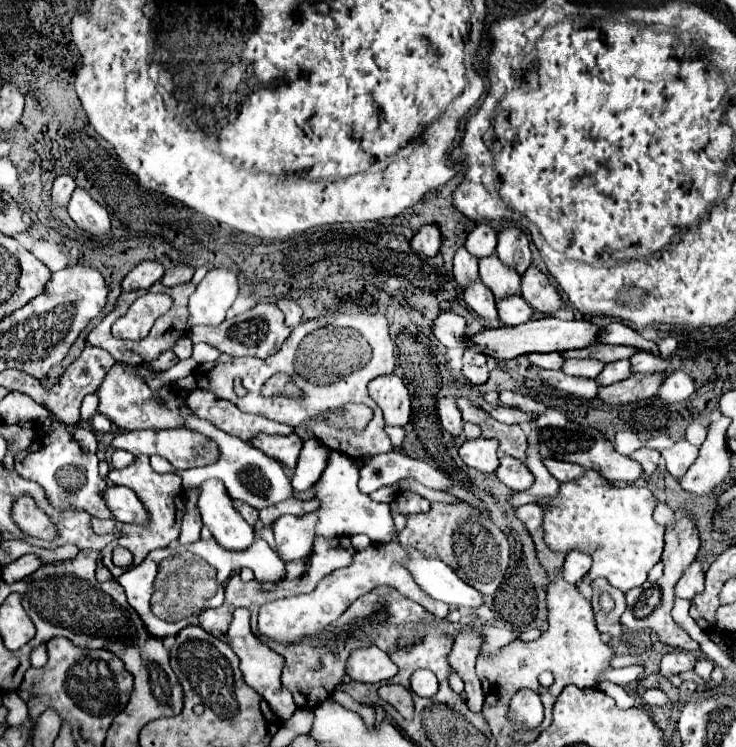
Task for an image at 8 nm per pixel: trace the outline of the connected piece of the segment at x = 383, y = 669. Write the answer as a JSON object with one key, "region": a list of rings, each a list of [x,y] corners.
{"region":[[[377,646],[353,650],[347,660],[347,674],[361,682],[387,682],[397,674],[397,666]]]}

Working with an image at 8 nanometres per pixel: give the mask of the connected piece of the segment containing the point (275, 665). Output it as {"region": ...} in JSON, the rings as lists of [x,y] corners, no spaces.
{"region":[[[237,608],[233,614],[233,620],[227,628],[227,644],[235,650],[235,654],[239,656],[239,668],[243,672],[243,680],[257,690],[271,706],[271,710],[281,718],[281,720],[289,720],[291,714],[297,710],[291,694],[281,686],[281,668],[283,668],[283,658],[279,654],[275,654],[273,650],[269,650],[267,646],[263,646],[263,642],[253,636],[251,628],[249,628],[249,620],[251,620],[251,612],[247,608]]]}

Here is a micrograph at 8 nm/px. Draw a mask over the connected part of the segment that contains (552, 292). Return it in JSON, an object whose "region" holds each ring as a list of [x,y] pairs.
{"region":[[[529,266],[529,270],[523,272],[521,296],[531,308],[539,312],[555,312],[561,306],[559,292],[553,286],[549,286],[547,276],[537,266]]]}

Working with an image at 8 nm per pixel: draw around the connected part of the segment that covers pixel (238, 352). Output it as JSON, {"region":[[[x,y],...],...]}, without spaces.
{"region":[[[257,304],[249,312],[227,318],[219,326],[193,326],[189,330],[189,338],[193,344],[197,342],[207,342],[215,346],[219,352],[225,352],[229,356],[257,356],[257,358],[267,358],[275,354],[281,344],[289,338],[291,328],[283,322],[283,312],[275,304]]]}

